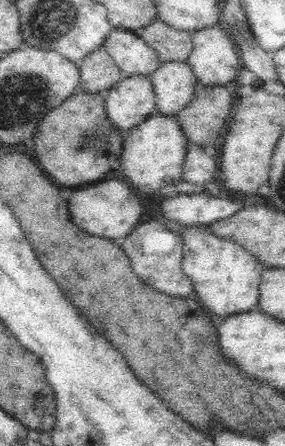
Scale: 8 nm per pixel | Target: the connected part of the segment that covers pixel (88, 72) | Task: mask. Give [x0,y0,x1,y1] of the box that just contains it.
[78,47,122,93]

